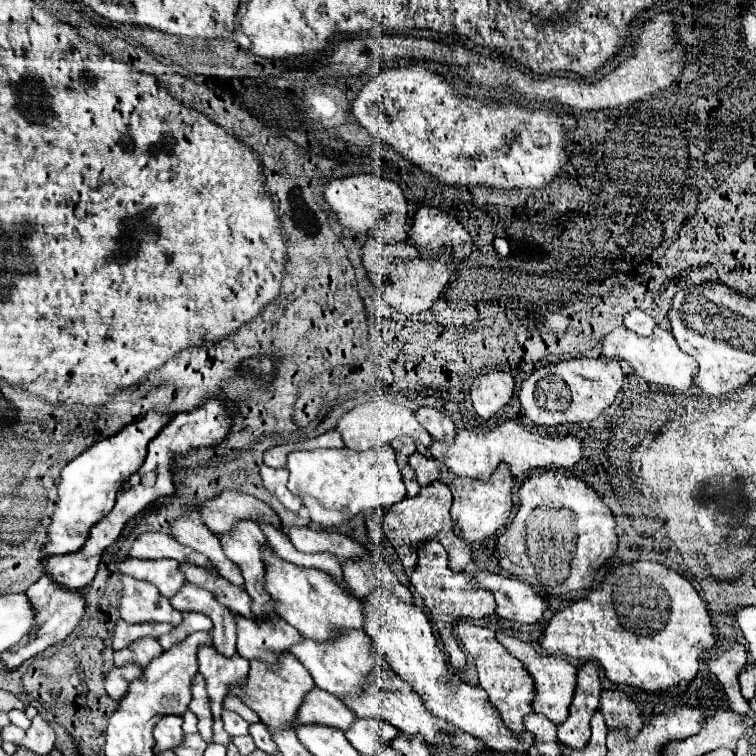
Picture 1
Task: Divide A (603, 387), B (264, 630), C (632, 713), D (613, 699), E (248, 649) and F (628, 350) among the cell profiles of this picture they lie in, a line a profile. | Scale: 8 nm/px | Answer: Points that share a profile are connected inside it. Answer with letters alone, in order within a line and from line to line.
A
B E
C D
F

